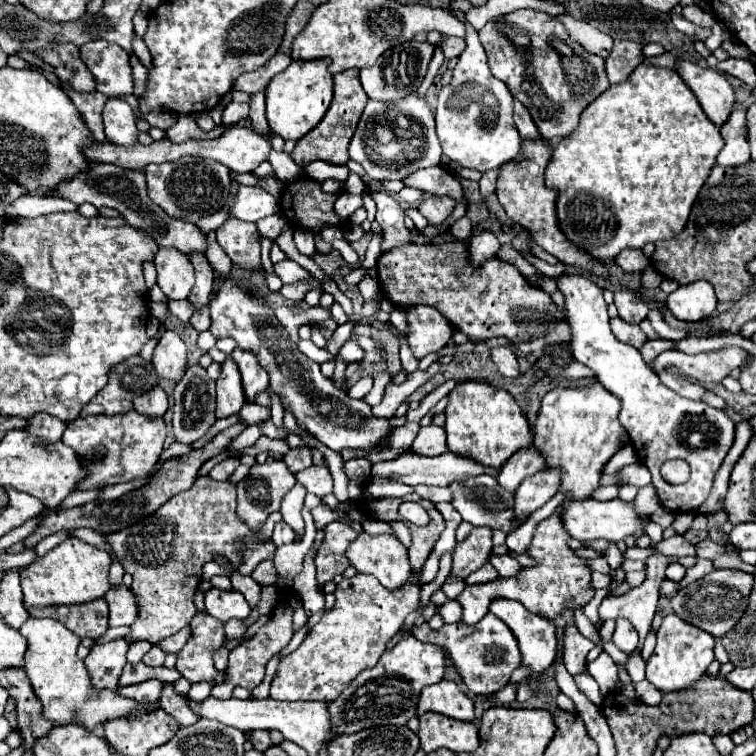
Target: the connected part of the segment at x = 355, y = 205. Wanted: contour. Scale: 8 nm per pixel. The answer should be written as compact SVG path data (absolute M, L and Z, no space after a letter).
M348 191L342 193L342 197L338 197L336 201L336 213L338 217L342 219L348 219L356 209L360 209L364 203L362 203L362 197L360 195L352 195Z

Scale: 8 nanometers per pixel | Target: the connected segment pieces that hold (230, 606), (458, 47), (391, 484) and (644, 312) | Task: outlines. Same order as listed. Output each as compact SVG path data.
M206 591L206 613L226 623L230 619L246 619L250 615L250 605L240 591Z
M448 37L448 41L446 41L442 47L444 47L446 59L452 59L452 57L460 57L460 55L462 55L462 51L466 49L466 43L464 43L464 39Z
M374 477L368 485L368 491L374 497L404 497L408 493L414 493L414 487L396 483L396 481L388 481L388 479L378 479Z
M622 289L622 291L616 291L616 297L614 297L614 305L618 307L618 313L620 317L626 321L626 323L642 323L646 317L648 317L648 307L644 305L644 301L640 299L638 291L628 291L628 289Z

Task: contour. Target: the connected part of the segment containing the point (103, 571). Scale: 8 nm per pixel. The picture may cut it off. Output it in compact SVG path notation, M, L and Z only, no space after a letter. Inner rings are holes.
M66 539L54 549L50 549L44 557L36 559L28 565L26 571L20 573L24 607L48 607L48 605L72 605L72 603L88 603L104 597L110 591L110 563L112 557L108 551L88 545L80 539Z

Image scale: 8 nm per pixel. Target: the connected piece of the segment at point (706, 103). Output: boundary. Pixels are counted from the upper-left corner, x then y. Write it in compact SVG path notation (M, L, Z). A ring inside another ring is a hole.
M684 59L678 61L676 71L692 87L694 95L698 97L698 101L700 101L702 109L706 111L706 115L710 117L710 121L714 125L722 127L726 123L726 119L730 117L734 103L736 103L734 89L726 81L726 77L722 73L718 73L716 69L706 69L696 63L686 63Z

